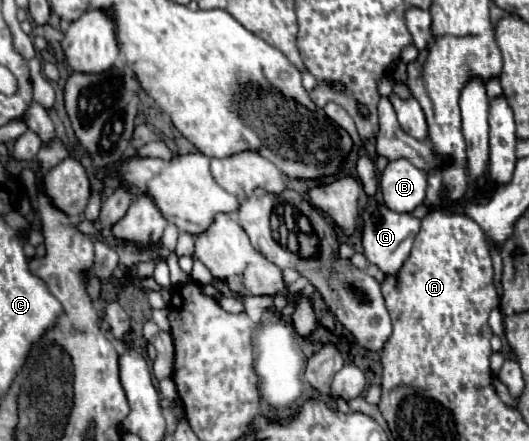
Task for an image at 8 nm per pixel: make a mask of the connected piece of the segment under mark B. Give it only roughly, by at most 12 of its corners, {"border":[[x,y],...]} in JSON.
{"border":[[392,160],[380,178],[384,204],[412,212],[426,198],[426,174]]}

